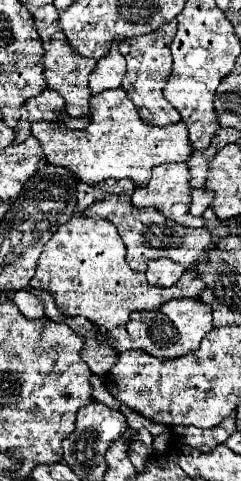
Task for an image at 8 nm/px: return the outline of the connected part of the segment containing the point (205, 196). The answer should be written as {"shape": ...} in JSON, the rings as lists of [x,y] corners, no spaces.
{"shape":[[[192,189],[192,207],[190,207],[190,213],[194,217],[200,217],[212,203],[214,199],[214,193],[212,191],[206,191],[206,189]]]}

